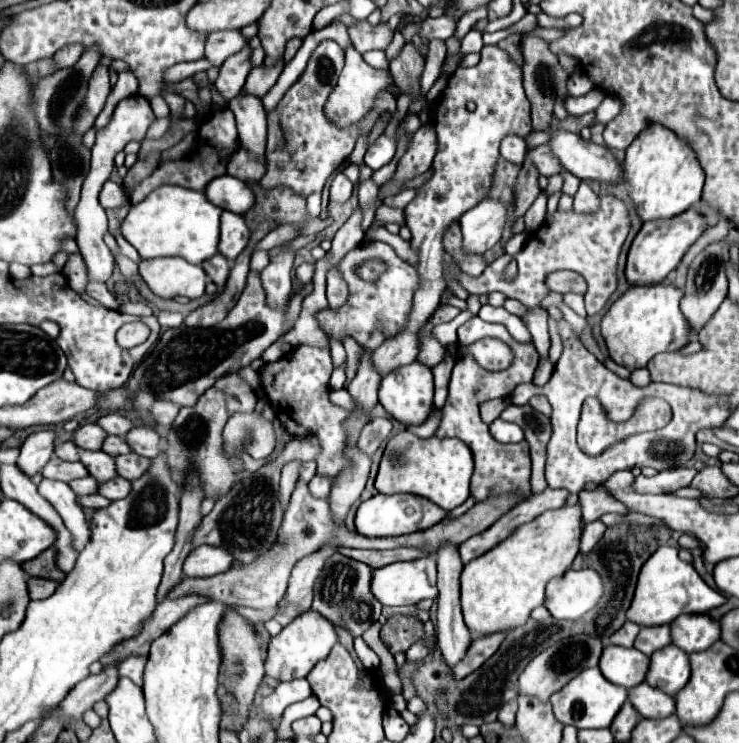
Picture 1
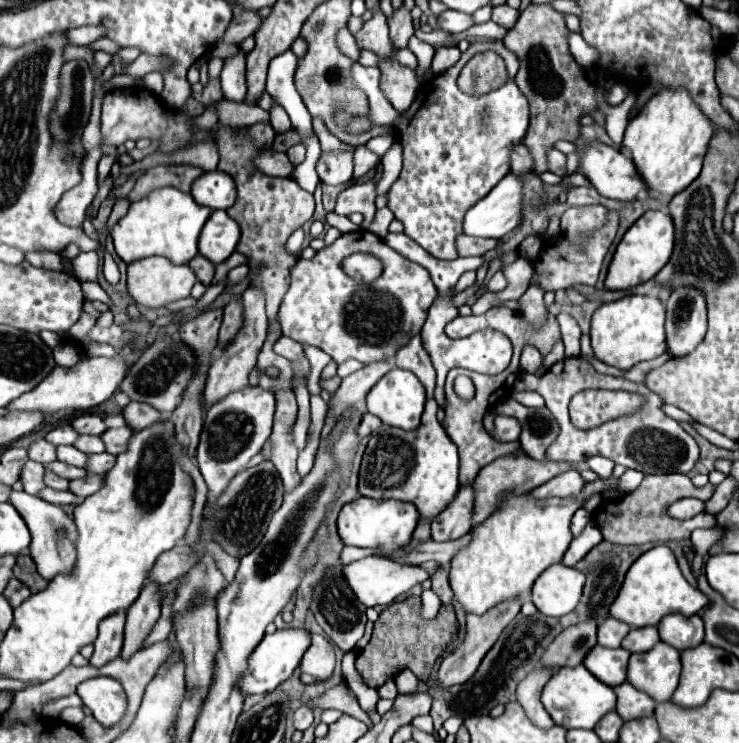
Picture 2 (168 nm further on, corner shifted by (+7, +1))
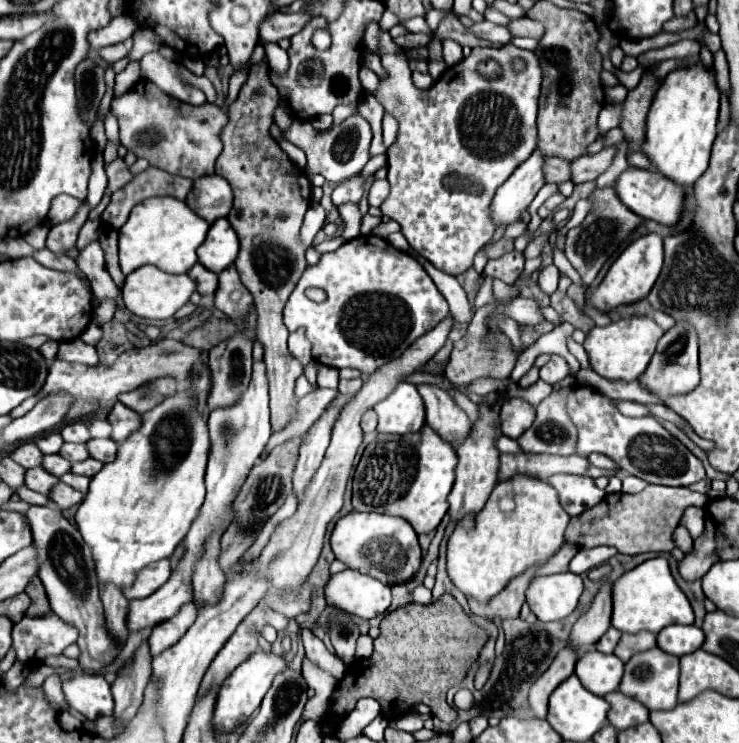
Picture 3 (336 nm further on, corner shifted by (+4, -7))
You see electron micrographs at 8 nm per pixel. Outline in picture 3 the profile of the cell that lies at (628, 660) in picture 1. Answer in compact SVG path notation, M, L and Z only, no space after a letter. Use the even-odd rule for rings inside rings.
M585 652L585 658L579 658L575 674L579 680L597 696L605 696L619 688L625 664L615 654L603 652Z

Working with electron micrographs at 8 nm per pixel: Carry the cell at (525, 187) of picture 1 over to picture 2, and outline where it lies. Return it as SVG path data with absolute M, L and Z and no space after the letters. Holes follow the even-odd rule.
M530 4L518 18L518 24L508 30L504 44L520 58L520 70L514 76L516 86L530 102L530 128L524 144L534 156L534 174L548 170L546 150L558 140L574 142L580 136L580 118L596 110L596 86L586 78L584 68L576 64L568 50L566 14L554 10L550 4Z

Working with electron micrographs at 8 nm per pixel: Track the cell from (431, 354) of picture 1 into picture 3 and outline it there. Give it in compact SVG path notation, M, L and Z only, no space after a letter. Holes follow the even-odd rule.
M417 384L425 402L425 420L433 430L455 446L455 438L465 436L471 430L469 418L453 404L451 396L435 384Z

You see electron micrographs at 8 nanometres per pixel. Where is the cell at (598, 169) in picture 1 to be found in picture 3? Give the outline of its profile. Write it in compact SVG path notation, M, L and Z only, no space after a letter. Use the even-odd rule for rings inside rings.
M627 166L619 178L613 182L615 194L619 196L619 200L635 214L639 214L641 218L651 218L659 224L667 224L673 226L679 216L681 216L681 208L683 208L683 188L679 184L673 184L671 180L667 180L665 176L661 176L655 170L643 170L643 168L633 168Z

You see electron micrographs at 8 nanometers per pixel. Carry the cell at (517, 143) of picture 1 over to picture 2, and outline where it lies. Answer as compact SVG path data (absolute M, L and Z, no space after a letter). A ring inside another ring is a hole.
M518 144L512 150L512 172L520 174L520 172L530 172L534 168L534 160L528 152L528 148L524 144Z

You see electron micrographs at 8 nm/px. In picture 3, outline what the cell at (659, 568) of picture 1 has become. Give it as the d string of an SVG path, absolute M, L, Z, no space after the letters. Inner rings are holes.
M663 556L651 558L637 568L633 568L629 574L625 572L615 584L613 584L613 614L611 624L627 634L637 634L641 630L647 632L661 632L661 628L669 624L693 624L693 608L683 594L683 590L677 586L669 562Z

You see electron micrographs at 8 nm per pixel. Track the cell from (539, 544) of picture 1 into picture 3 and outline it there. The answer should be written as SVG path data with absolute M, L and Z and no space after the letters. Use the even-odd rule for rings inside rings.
M515 476L491 492L473 530L457 526L447 544L447 574L453 584L481 604L501 592L521 572L547 562L565 544L569 514L561 508L557 492L543 480Z

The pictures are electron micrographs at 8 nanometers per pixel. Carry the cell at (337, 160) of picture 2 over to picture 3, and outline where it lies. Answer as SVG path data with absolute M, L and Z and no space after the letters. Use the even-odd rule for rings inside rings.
M361 114L349 116L341 126L317 136L317 130L311 128L307 120L293 120L293 124L283 130L283 138L299 146L307 154L307 170L311 174L321 174L329 182L341 184L353 176L359 176L363 166L369 162L369 144L371 144L371 126Z

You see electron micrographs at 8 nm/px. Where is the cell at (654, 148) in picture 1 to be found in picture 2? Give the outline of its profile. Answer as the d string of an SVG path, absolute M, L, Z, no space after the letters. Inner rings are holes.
M664 88L628 122L624 148L630 152L638 172L646 180L650 196L668 204L674 194L682 192L700 174L712 134L714 124L704 116L686 88Z

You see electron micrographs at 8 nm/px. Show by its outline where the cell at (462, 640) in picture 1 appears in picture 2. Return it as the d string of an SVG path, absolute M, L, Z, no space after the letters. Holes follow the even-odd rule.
M464 484L458 488L456 496L450 500L446 510L442 510L432 520L432 540L446 542L458 540L460 536L468 534L472 528L472 514L474 514L474 488L472 484Z

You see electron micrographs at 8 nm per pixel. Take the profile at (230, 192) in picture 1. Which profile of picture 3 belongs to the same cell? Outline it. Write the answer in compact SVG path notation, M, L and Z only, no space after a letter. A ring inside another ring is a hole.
M203 176L195 180L185 202L193 208L193 212L213 224L217 218L225 218L229 214L233 206L233 192L229 182L221 176Z

